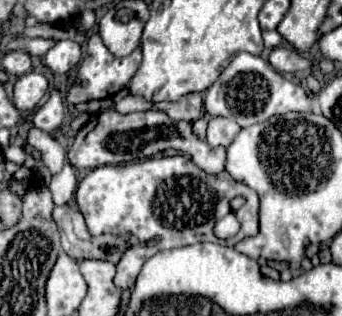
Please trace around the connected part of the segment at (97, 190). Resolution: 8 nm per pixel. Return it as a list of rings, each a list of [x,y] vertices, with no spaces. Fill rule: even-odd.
[[[187,156],[145,158],[145,160],[129,162],[129,164],[107,164],[107,166],[95,168],[79,182],[79,186],[77,186],[77,204],[79,204],[79,210],[85,218],[89,234],[93,234],[93,236],[131,234],[139,240],[139,246],[129,246],[129,250],[125,250],[125,254],[121,254],[121,260],[117,264],[115,286],[121,288],[121,290],[131,290],[133,288],[133,282],[137,280],[137,274],[141,272],[141,266],[145,264],[145,260],[149,260],[153,254],[157,254],[157,250],[171,250],[171,248],[189,246],[189,244],[195,244],[195,242],[215,242],[215,244],[223,244],[223,246],[233,246],[239,240],[243,240],[247,236],[255,236],[259,232],[259,220],[257,220],[259,198],[257,198],[257,192],[243,186],[243,184],[239,184],[239,182],[235,182],[227,172],[221,172],[221,174],[215,174],[215,176],[203,172]],[[237,194],[243,194],[247,198],[245,206],[241,206],[237,210],[237,220],[241,224],[241,230],[237,232],[237,236],[233,236],[229,240],[219,240],[213,234],[213,226],[219,218],[223,218],[225,214],[231,212],[229,200]],[[151,238],[161,238],[161,242],[153,248],[143,246],[143,242],[147,242]]]

